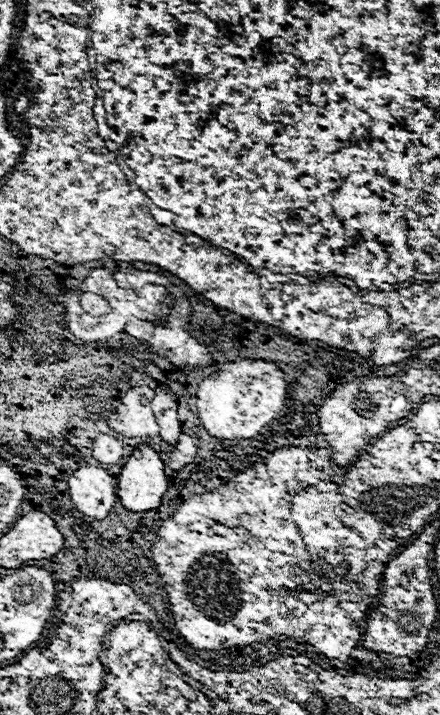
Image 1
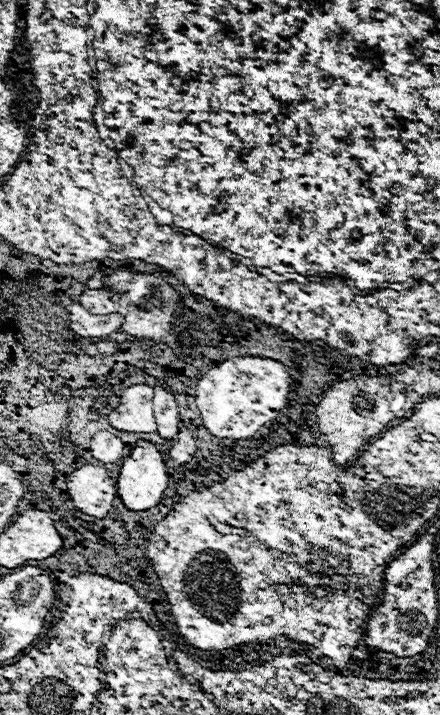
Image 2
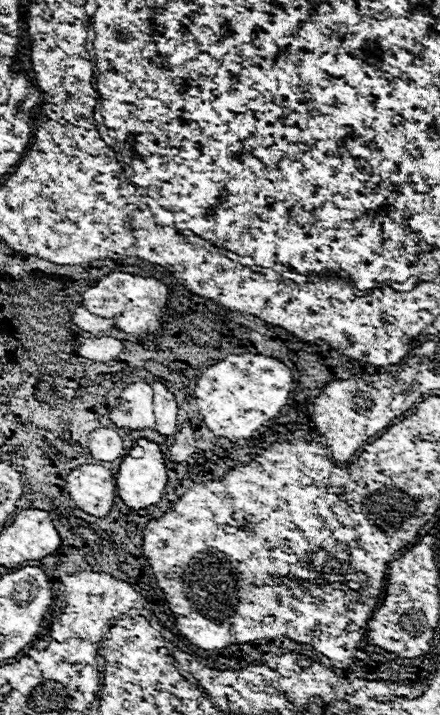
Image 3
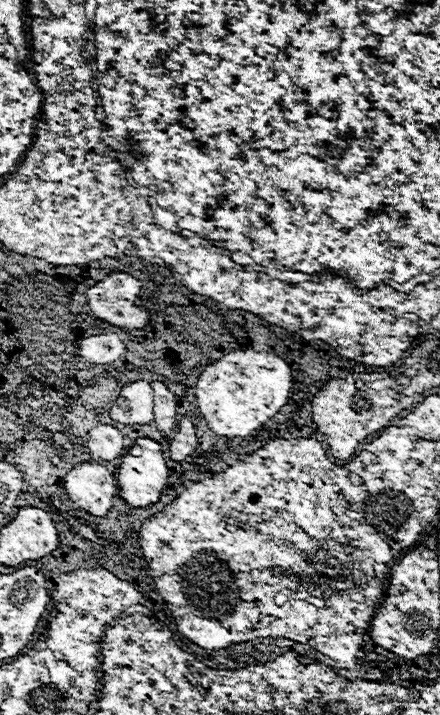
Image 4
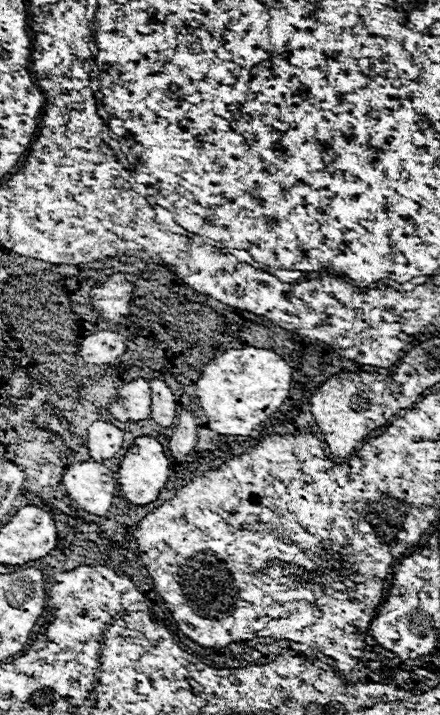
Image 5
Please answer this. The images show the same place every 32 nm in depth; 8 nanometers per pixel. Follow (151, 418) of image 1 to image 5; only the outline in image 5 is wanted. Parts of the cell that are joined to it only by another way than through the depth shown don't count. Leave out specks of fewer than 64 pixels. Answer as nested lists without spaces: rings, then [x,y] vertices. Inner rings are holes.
[[[138,378],[122,384],[116,402],[110,406],[110,414],[120,422],[148,420],[152,414],[152,390],[148,380]]]

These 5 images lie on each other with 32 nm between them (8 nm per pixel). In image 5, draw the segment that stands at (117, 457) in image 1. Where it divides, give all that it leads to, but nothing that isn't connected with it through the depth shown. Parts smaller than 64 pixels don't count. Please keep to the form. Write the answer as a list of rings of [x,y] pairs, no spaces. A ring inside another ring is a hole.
[[[94,422],[88,430],[88,450],[90,456],[98,462],[114,458],[122,450],[122,430],[108,422]]]

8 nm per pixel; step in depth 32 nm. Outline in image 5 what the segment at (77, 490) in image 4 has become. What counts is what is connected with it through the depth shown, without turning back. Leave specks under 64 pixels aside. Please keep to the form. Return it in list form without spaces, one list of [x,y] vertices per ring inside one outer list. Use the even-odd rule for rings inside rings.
[[[88,460],[74,464],[64,474],[64,486],[68,496],[86,512],[104,516],[112,506],[114,490],[118,486],[114,472],[104,464]]]

